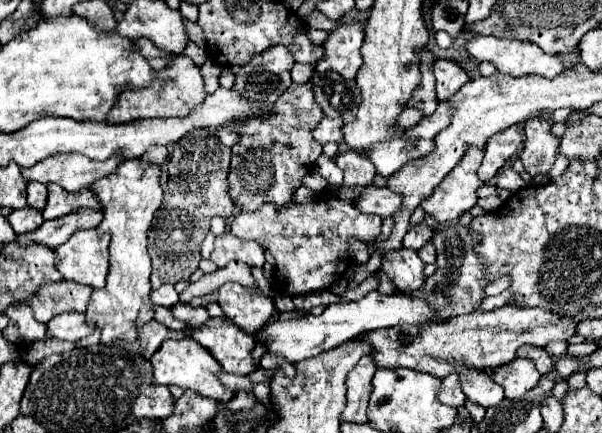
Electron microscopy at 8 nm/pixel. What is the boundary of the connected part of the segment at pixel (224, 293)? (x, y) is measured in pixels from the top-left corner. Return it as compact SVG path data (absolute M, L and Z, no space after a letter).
M227 282L217 292L217 302L241 330L255 334L275 312L273 300L261 290L241 286L239 282Z

